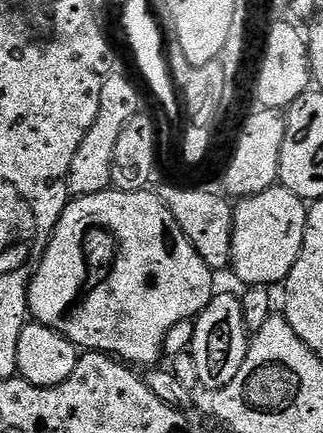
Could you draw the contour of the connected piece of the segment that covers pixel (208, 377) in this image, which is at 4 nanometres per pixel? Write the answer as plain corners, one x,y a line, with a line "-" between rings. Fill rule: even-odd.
217,293
200,317
195,319
195,324
190,353
198,368
200,386
208,389
208,392
226,388
226,384
230,384
230,380
238,376
238,368
242,368
242,360
246,360
250,341
250,331
239,297
235,293

